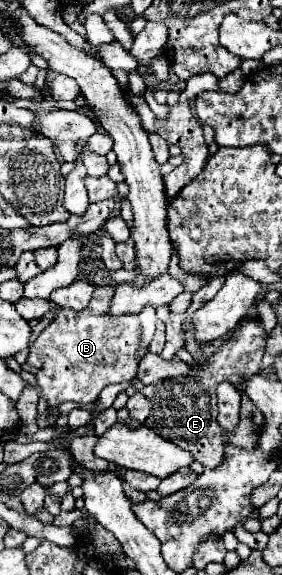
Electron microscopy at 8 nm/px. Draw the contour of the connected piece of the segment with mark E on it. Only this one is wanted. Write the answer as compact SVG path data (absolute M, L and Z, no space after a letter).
M258 315L246 317L244 323L232 333L230 341L220 345L220 349L212 355L210 363L204 365L202 371L194 371L188 377L168 379L154 383L152 389L136 391L126 403L126 409L132 419L144 423L164 439L170 439L172 443L178 443L184 449L190 449L204 467L216 469L224 461L226 447L242 447L242 449L256 449L258 439L264 427L264 415L260 415L260 409L244 395L242 399L242 411L240 421L232 431L226 431L218 423L218 409L216 409L216 385L222 381L228 381L236 387L242 387L244 381L260 373L262 355L266 345L266 333L258 319Z

